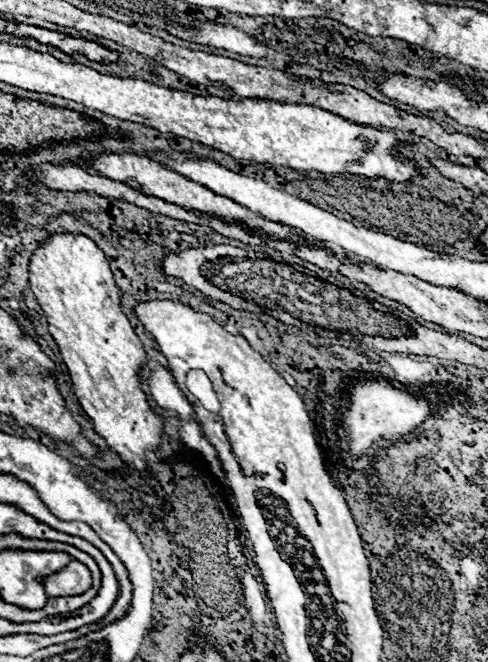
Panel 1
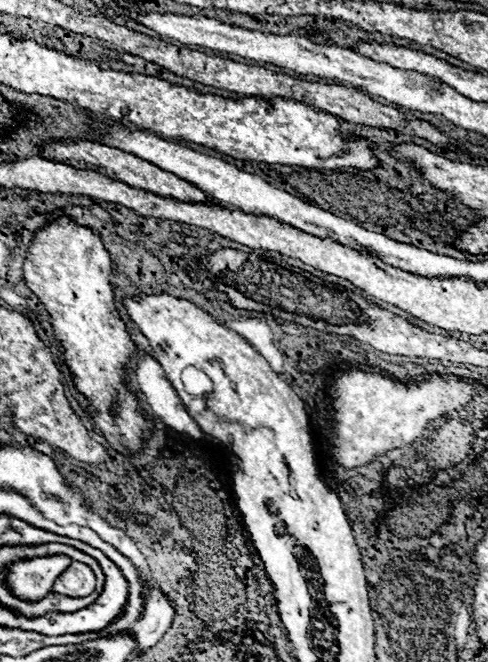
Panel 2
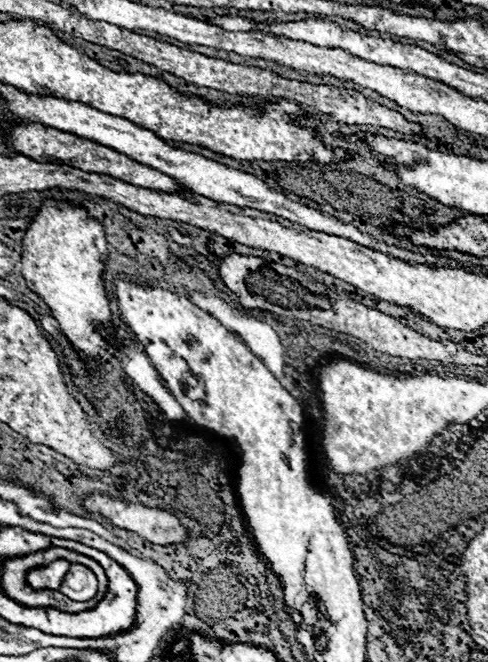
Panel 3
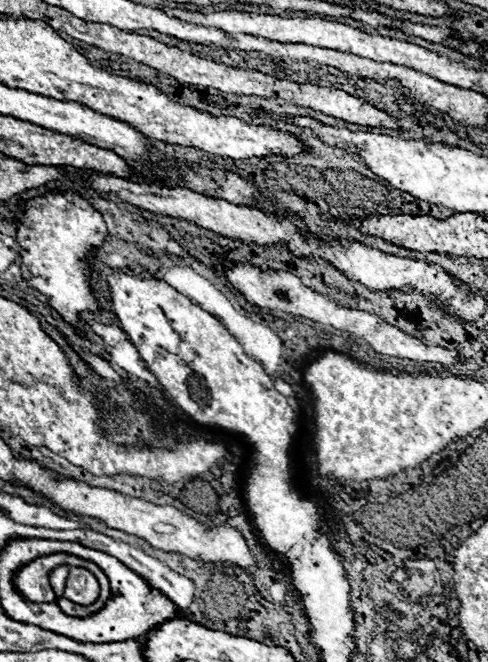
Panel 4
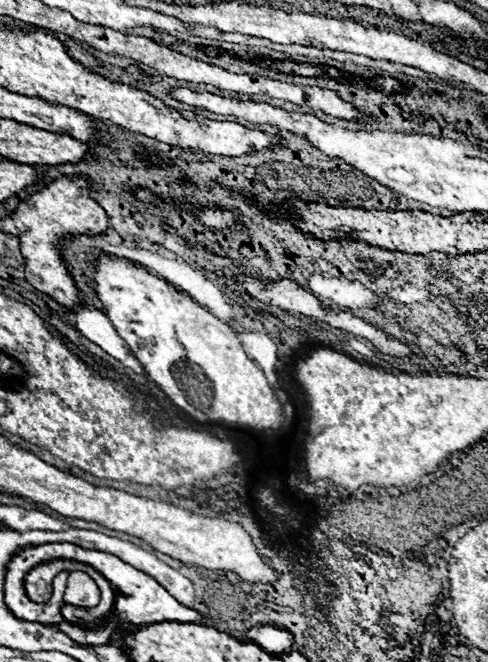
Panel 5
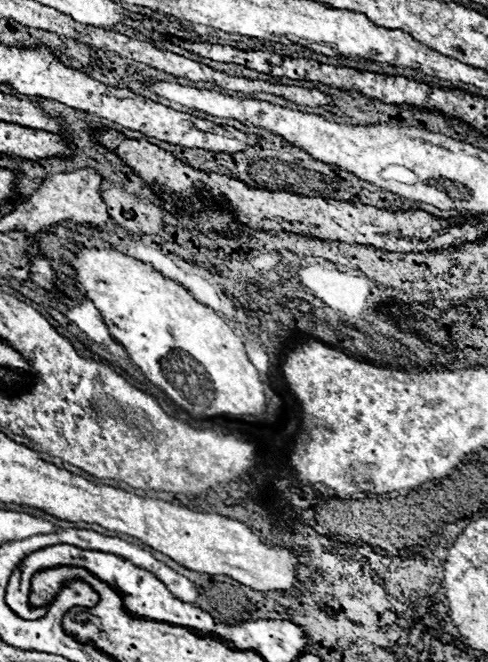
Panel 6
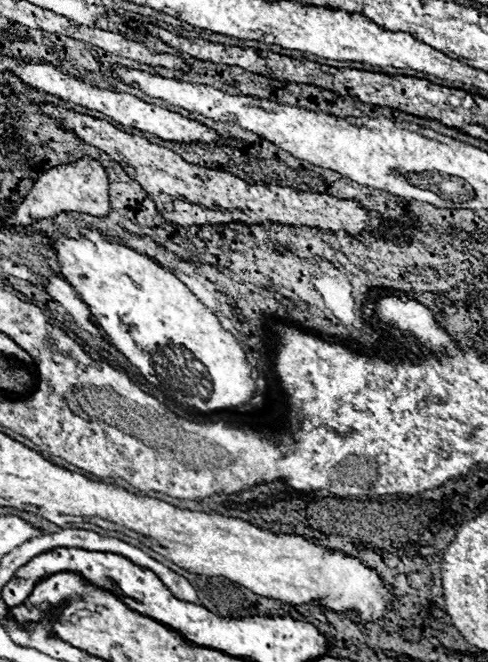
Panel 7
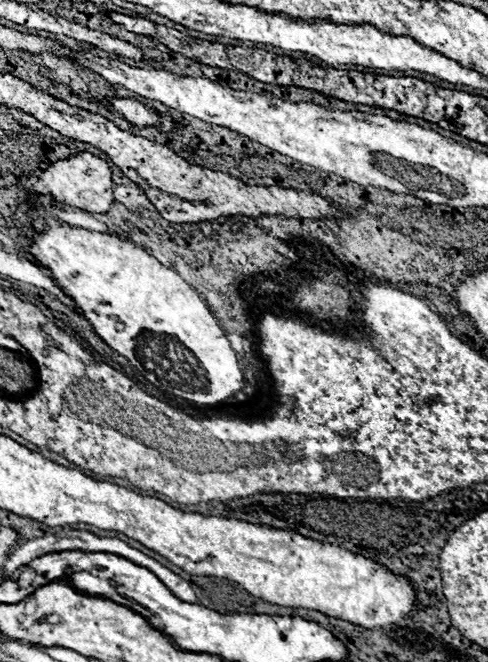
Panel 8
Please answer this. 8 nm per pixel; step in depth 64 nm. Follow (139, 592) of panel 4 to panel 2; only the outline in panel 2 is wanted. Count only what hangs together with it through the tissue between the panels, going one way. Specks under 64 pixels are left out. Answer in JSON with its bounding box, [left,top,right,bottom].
[68,540,128,632]

